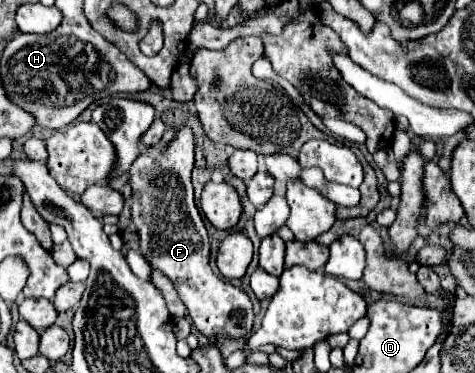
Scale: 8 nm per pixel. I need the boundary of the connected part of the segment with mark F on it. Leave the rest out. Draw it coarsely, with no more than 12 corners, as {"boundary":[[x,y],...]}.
{"boundary":[[193,129],[129,169],[141,255],[197,331],[245,337],[193,199]]}

